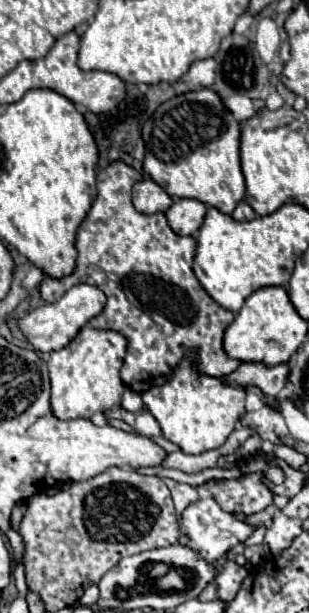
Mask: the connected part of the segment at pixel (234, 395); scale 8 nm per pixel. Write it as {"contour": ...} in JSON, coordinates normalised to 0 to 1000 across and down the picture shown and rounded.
{"contour":[[[592,586],[592,592],[573,599],[553,622],[540,622],[521,631],[489,631],[482,638],[456,641],[456,648],[463,648],[469,667],[482,667],[489,677],[508,684],[508,690],[521,693],[528,713],[547,716],[553,723],[566,723],[592,739],[618,739],[618,742],[715,729],[735,719],[741,706],[767,697],[767,687],[780,684],[780,677],[793,674],[793,661],[786,661],[793,657],[793,638],[786,635],[728,628],[728,625],[715,625],[715,618],[638,608],[612,586]]]}

